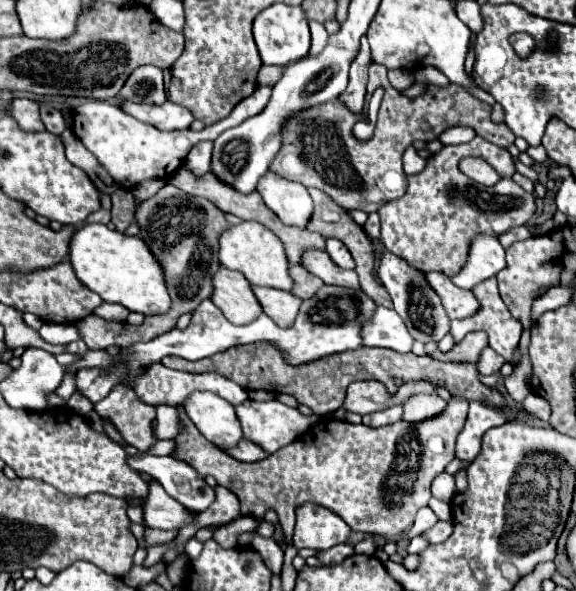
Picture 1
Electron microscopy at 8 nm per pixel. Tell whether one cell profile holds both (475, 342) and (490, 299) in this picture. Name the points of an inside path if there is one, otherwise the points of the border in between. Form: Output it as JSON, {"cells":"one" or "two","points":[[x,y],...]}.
{"cells":"two","points":[[454,344],[460,343],[465,338],[465,335],[468,335],[469,333],[475,331],[484,331],[488,335],[488,346]]}

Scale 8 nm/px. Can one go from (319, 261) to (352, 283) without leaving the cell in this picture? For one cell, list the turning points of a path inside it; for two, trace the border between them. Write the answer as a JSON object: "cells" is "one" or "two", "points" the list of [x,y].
{"cells":"one","points":[[334,273]]}

